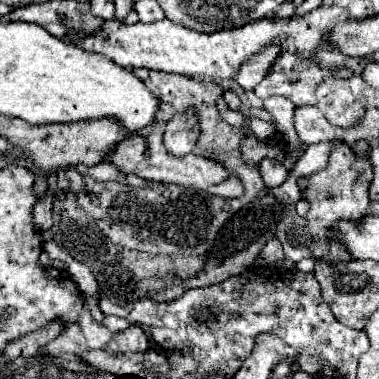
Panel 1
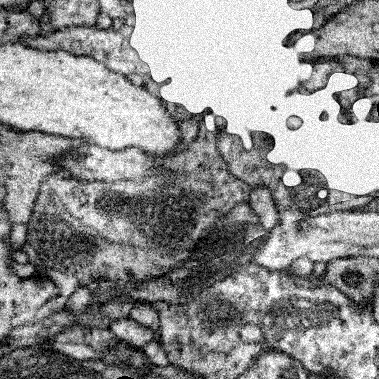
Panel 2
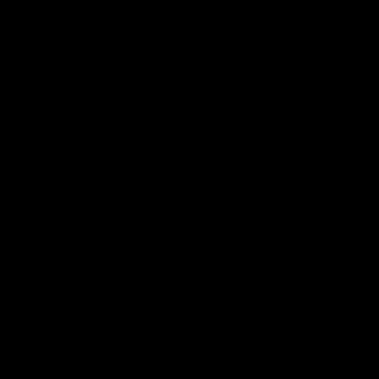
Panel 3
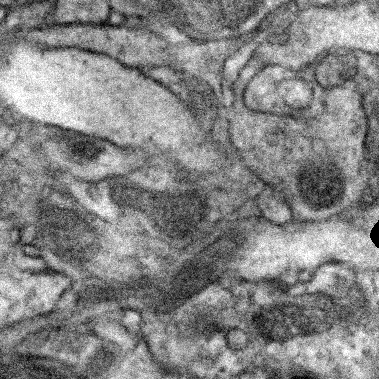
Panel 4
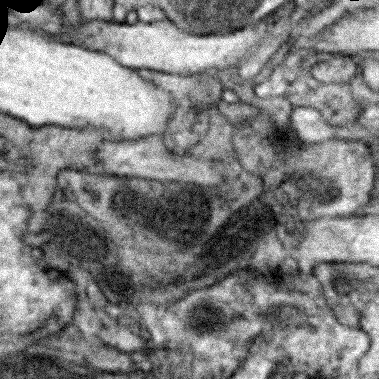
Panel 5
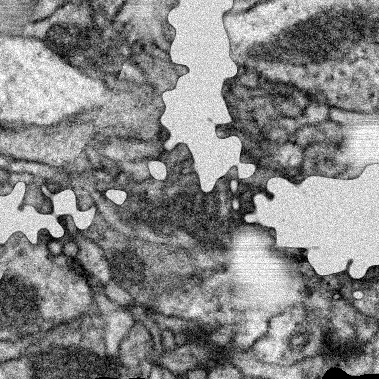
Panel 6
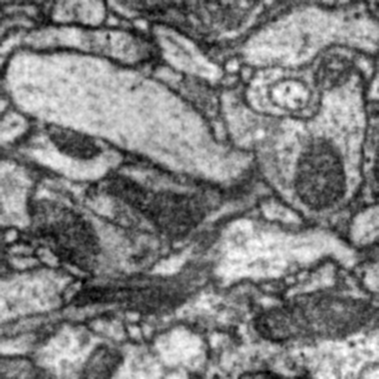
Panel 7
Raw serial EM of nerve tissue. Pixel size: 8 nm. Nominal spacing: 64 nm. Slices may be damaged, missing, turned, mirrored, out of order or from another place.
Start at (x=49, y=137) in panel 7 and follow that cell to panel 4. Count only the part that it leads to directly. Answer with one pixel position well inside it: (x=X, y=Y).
(x=92, y=160)

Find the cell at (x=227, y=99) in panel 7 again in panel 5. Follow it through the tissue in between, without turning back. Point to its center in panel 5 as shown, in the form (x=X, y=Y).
(x=333, y=179)

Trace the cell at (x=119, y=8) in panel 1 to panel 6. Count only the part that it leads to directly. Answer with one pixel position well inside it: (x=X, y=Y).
(x=126, y=14)

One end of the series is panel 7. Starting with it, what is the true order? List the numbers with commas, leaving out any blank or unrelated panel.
7, 4, 2, 5, 1, 6

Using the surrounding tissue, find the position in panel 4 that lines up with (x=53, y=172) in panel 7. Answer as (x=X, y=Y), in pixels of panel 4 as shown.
(x=53, y=172)

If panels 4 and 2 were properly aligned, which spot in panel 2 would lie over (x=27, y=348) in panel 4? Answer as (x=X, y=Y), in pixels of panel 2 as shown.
(x=40, y=343)

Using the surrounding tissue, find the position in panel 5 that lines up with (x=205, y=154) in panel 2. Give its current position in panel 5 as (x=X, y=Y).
(x=218, y=149)

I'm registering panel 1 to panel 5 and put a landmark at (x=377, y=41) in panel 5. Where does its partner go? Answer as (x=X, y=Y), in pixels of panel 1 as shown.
(x=377, y=41)

